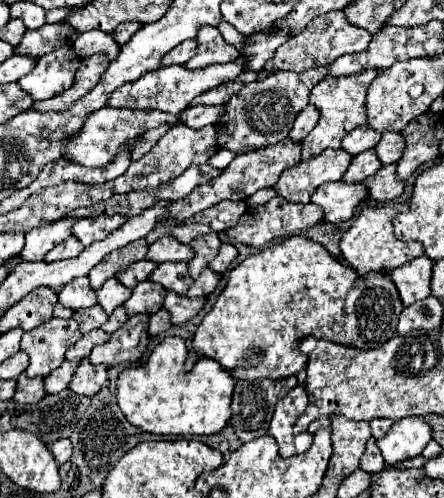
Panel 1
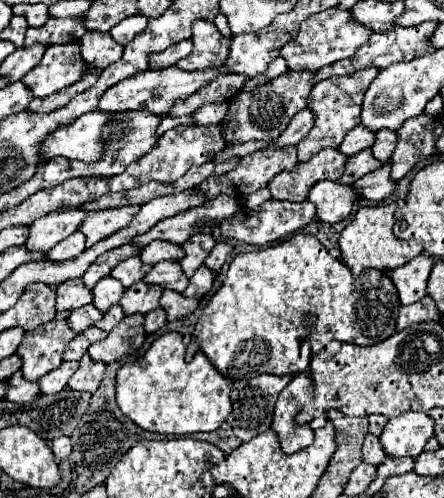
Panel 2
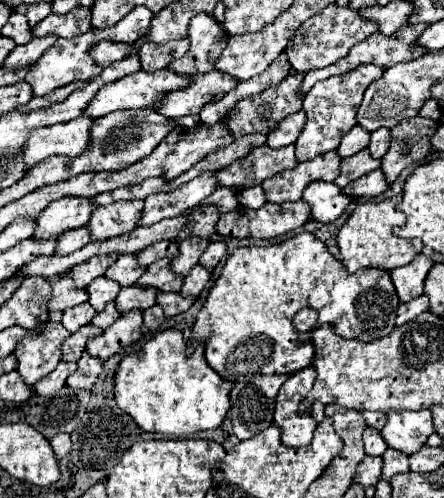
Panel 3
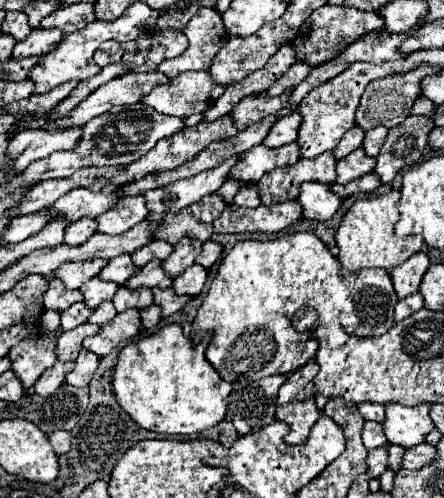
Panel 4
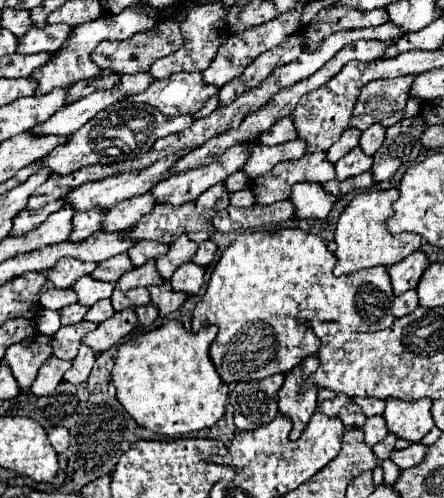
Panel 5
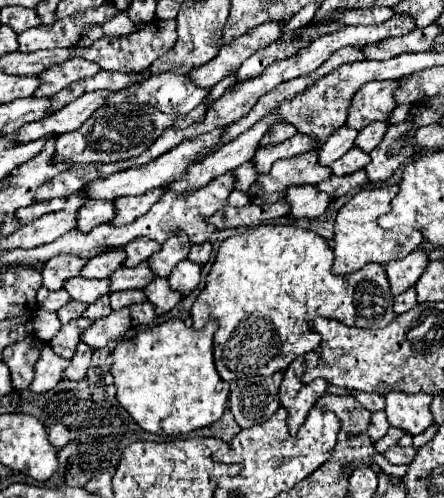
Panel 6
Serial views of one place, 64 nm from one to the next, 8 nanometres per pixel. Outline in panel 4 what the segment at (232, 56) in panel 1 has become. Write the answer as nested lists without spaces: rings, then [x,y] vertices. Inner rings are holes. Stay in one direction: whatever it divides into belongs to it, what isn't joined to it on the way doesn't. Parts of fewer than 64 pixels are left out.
[[[200,8],[182,32],[190,42],[188,48],[180,56],[164,60],[164,64],[158,64],[156,68],[156,72],[162,72],[168,78],[186,70],[208,70],[216,52],[230,38],[222,24],[222,14],[218,14],[216,8]]]

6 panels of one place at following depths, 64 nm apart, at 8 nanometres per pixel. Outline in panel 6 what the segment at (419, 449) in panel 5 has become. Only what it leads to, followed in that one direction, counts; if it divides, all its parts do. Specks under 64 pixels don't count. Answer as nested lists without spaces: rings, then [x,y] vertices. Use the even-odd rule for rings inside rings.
[[[394,444],[394,446],[390,446],[382,456],[384,456],[390,464],[410,464],[412,458],[414,458],[414,454],[416,454],[416,448],[414,448],[414,446],[402,448],[402,446]]]

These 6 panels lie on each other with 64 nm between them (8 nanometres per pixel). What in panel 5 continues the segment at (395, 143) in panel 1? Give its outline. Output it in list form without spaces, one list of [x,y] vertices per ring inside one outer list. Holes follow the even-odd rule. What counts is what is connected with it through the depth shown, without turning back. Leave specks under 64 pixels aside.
[[[382,124],[370,126],[370,128],[364,130],[362,136],[360,136],[360,148],[362,148],[368,156],[372,156],[372,154],[382,146],[382,142],[384,142],[384,126],[382,126]]]

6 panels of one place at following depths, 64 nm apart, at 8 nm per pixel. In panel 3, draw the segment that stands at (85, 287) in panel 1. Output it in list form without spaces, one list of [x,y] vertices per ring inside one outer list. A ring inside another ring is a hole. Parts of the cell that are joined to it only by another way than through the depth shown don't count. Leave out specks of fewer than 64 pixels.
[[[60,276],[52,282],[52,298],[48,302],[48,310],[64,312],[82,302],[88,302],[88,294],[84,290],[76,288],[68,276]]]

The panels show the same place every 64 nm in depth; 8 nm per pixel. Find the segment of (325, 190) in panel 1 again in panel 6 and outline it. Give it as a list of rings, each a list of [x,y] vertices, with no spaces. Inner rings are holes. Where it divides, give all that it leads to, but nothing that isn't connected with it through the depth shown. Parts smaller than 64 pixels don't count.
[[[290,186],[286,188],[286,202],[290,204],[290,216],[316,218],[324,214],[330,198],[318,192],[316,186]]]

